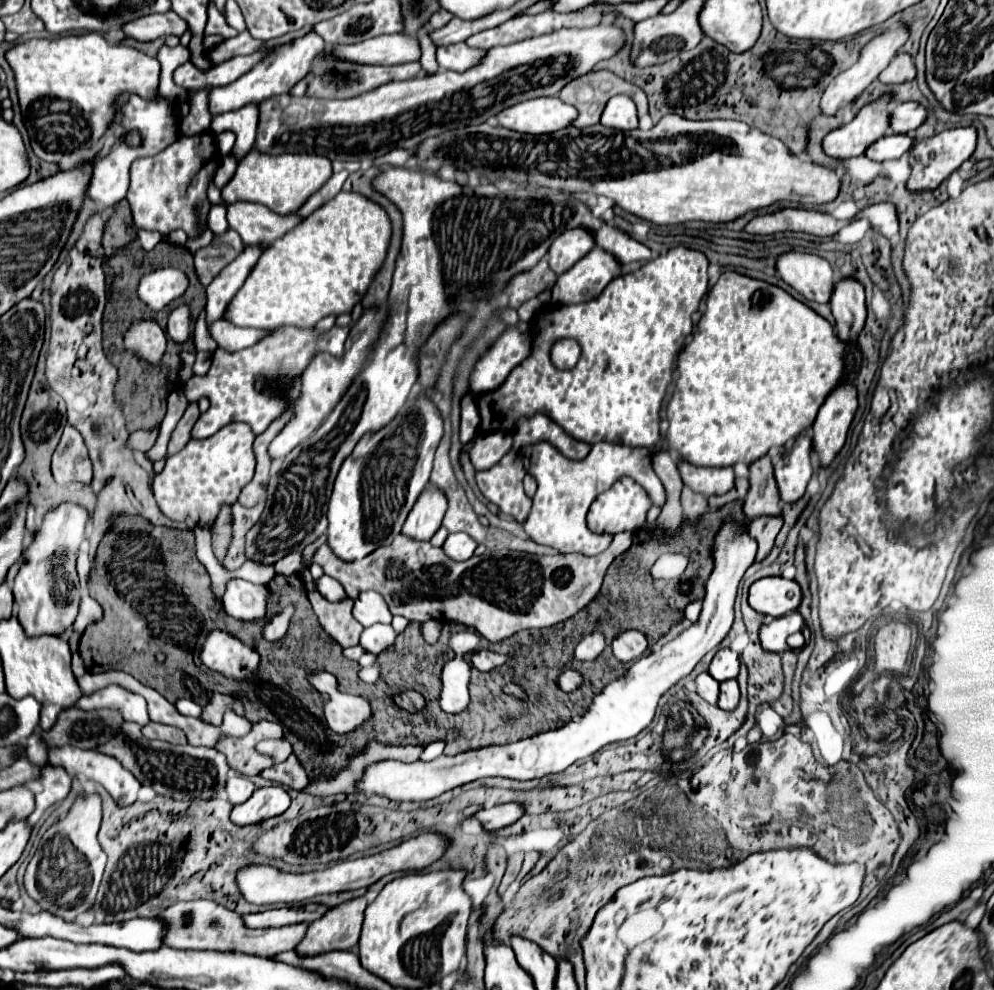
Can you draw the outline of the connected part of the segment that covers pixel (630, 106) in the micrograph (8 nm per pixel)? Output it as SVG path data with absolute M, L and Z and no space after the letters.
M625 95L611 97L609 103L605 105L605 111L603 111L603 117L601 117L601 125L611 127L611 129L619 129L619 131L637 129L635 103Z

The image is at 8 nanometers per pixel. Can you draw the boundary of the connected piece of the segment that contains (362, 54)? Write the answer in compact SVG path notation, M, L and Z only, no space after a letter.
M405 33L377 35L363 43L335 47L335 55L353 63L401 65L420 59L420 43L416 36Z

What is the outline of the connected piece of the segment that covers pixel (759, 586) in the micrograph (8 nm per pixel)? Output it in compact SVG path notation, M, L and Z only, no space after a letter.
M763 577L749 587L749 605L769 617L781 617L797 611L801 589L795 581L783 577Z

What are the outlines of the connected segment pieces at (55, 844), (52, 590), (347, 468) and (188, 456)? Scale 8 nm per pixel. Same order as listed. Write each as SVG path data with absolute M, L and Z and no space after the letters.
M77 795L67 815L47 829L47 841L41 841L39 845L41 859L35 853L25 869L23 887L27 895L35 899L45 911L59 915L65 921L73 921L75 915L87 911L97 895L97 887L101 883L107 861L107 855L103 853L97 841L99 823L101 823L101 797Z
M61 503L47 511L29 547L25 547L19 573L13 583L13 597L17 607L17 619L27 637L33 635L57 635L65 637L65 631L73 627L79 611L81 587L77 577L77 551L85 535L89 513L77 503Z
M425 397L409 401L389 427L361 439L341 465L329 499L327 545L343 561L357 561L389 545L401 531L411 507L429 483L433 455L443 435L443 421Z
M231 423L229 427L223 427L221 431L217 431L217 435L213 435L213 439L203 439L203 441L191 439L183 451L167 457L165 469L159 475L155 475L155 481L153 481L153 493L155 493L155 501L157 501L157 507L161 509L161 513L177 523L183 523L185 519L193 519L193 523L199 527L213 525L221 507L233 505L239 497L239 491L253 479L253 473L255 473L253 439L255 439L255 435L253 435L253 431L249 431L249 425Z

